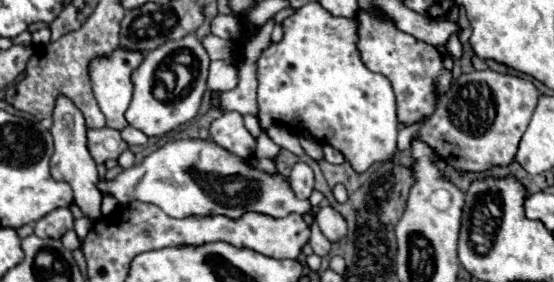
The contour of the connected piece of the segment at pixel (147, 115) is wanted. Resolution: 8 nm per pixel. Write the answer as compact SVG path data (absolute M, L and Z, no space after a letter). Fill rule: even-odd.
M188 34L188 36L184 36L182 40L176 40L176 42L172 40L172 42L162 44L160 48L156 48L156 50L152 50L152 52L148 52L148 54L144 56L140 68L136 68L136 72L132 74L134 94L132 94L132 102L130 102L130 106L128 106L128 112L124 114L124 118L128 120L128 124L130 124L132 128L144 132L148 138L152 138L152 136L164 136L166 132L172 132L172 130L178 128L180 124L192 120L192 118L196 116L198 108L200 108L202 94L206 92L208 64L210 64L210 58L208 58L208 54L206 54L202 42L200 42L194 34ZM182 48L188 48L188 50L194 54L194 58L196 58L196 62L198 62L196 76L194 76L194 80L192 80L192 84L190 84L188 98L180 98L180 100L174 100L174 102L166 102L166 104L162 104L162 102L158 102L158 100L152 96L152 86L154 86L154 82L156 82L156 68L158 68L158 64L160 64L164 58L172 56L174 52L178 52L178 50L182 50Z

